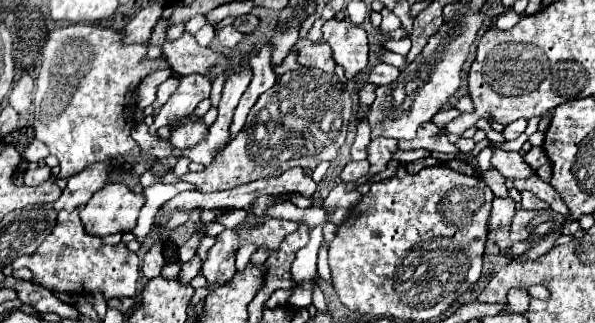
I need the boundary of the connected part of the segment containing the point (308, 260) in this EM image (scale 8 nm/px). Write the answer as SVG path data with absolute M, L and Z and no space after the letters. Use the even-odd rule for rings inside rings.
M326 217L320 225L316 225L312 231L310 231L310 241L306 247L302 247L298 253L296 253L296 259L292 263L292 279L300 285L302 281L312 281L314 275L316 275L316 255L318 255L318 249L324 241L324 235L322 235L322 229L324 225L330 223L330 219Z

